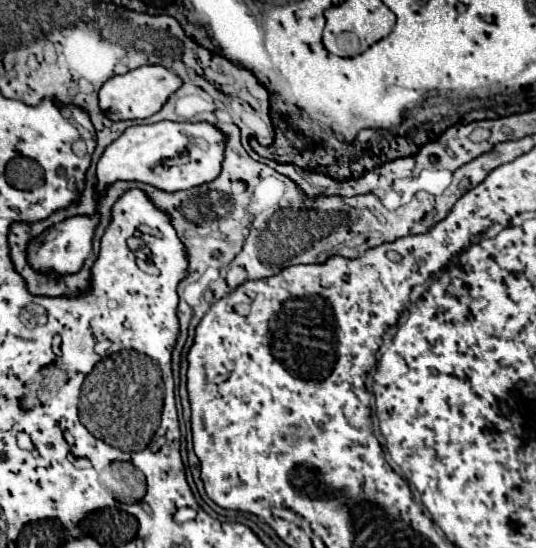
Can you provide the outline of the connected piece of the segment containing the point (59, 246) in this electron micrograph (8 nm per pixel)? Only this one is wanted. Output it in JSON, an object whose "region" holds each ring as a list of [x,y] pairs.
{"region":[[[77,216],[65,220],[57,226],[57,236],[41,242],[37,254],[29,258],[31,266],[49,272],[51,276],[77,272],[91,252],[91,238],[97,222],[99,216]]]}

